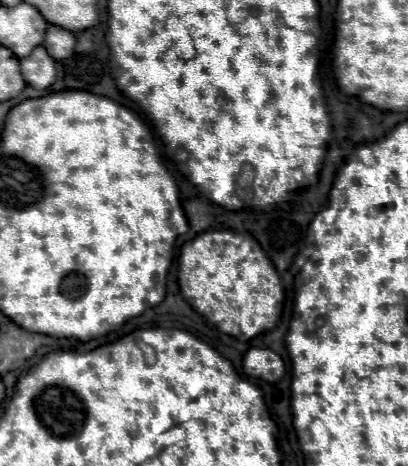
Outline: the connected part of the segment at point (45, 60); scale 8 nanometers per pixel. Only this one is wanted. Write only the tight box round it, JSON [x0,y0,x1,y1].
[20,45,56,89]

